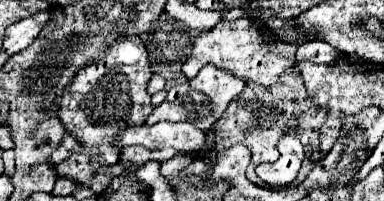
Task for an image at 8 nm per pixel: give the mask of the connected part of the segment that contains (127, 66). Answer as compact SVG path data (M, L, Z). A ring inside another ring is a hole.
M139 37L117 39L99 61L83 67L63 91L59 101L59 119L65 129L81 143L81 151L55 165L57 177L67 177L79 185L91 185L97 171L105 165L119 161L119 147L115 139L129 127L145 125L147 115L153 111L147 83L151 79L147 49ZM95 155L95 159L91 159Z

